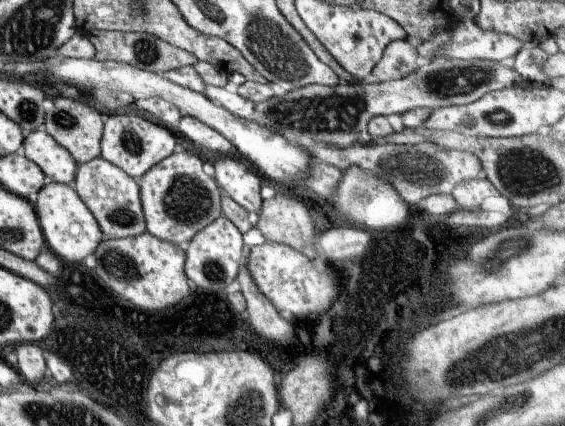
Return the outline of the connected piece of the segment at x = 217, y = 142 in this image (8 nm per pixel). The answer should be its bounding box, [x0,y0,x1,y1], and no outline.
[173,116,239,157]

